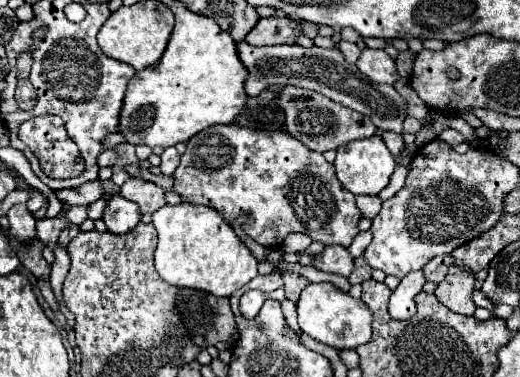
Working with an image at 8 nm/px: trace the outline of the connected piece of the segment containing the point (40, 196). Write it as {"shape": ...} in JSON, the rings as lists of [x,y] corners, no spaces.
{"shape":[[[30,189],[28,191],[30,194],[30,199],[27,201],[26,205],[32,214],[44,205],[48,205],[48,199],[41,191],[37,189]]]}

